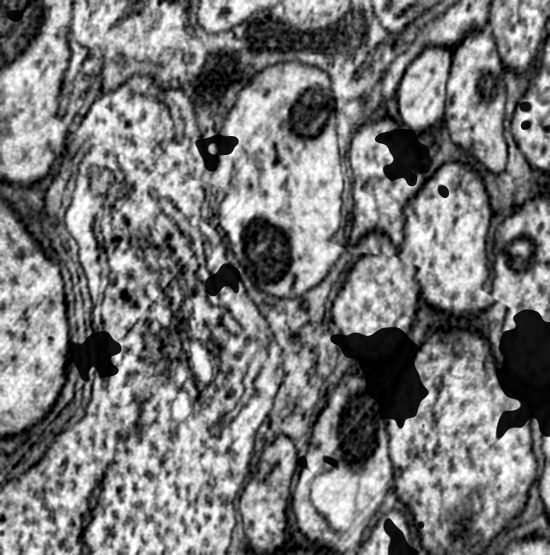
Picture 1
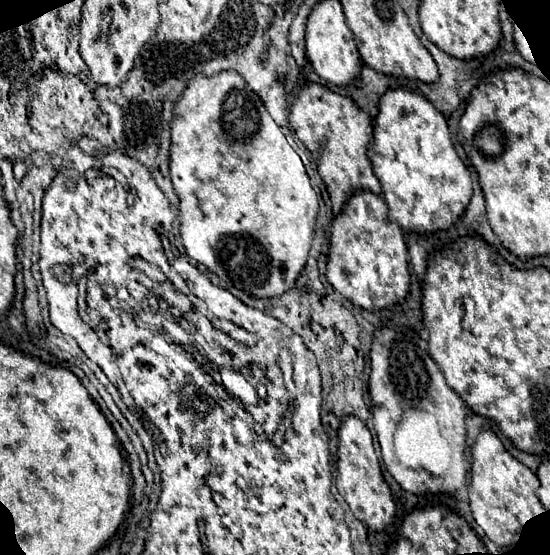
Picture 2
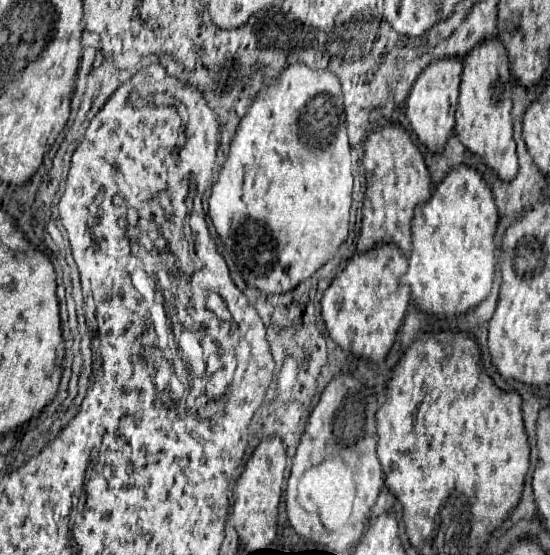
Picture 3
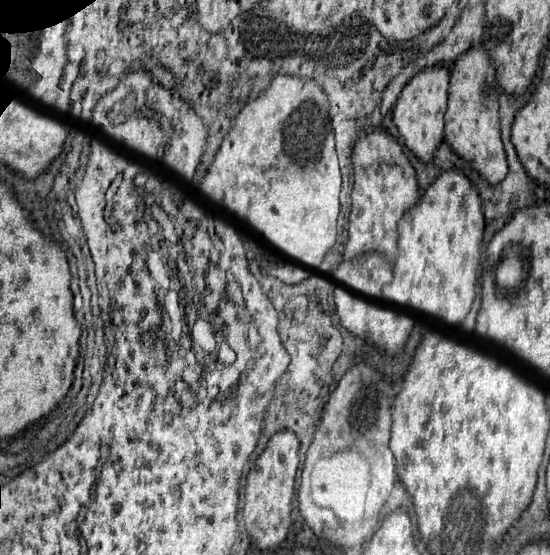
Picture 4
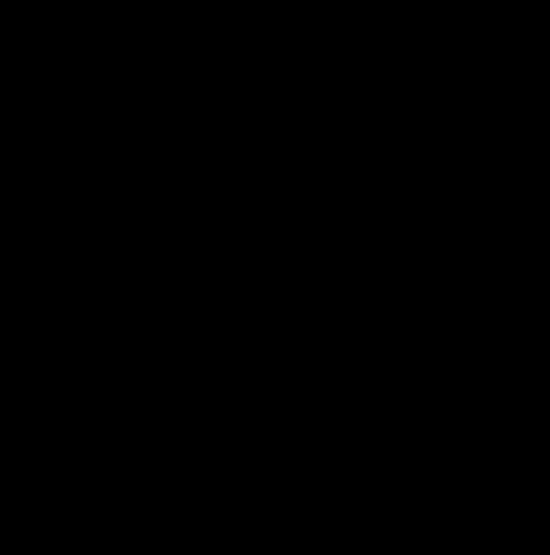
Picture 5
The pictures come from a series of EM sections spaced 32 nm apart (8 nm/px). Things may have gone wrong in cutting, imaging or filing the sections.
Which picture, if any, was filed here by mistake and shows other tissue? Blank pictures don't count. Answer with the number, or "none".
none

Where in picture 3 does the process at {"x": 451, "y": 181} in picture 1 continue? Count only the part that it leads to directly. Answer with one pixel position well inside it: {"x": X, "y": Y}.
{"x": 452, "y": 261}

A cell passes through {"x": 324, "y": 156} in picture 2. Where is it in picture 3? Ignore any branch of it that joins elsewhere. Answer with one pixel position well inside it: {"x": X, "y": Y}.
{"x": 397, "y": 181}

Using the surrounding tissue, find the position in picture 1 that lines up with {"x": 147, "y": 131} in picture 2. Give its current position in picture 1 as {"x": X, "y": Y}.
{"x": 220, "y": 84}

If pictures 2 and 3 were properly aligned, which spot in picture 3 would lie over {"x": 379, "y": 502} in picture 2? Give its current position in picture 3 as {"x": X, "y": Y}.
{"x": 262, "y": 525}

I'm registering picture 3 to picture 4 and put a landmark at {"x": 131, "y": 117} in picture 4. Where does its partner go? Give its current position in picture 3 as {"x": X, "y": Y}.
{"x": 149, "y": 101}

